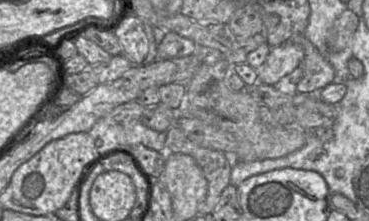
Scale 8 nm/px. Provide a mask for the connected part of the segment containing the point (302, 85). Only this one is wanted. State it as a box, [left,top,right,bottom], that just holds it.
[293,35,334,94]

